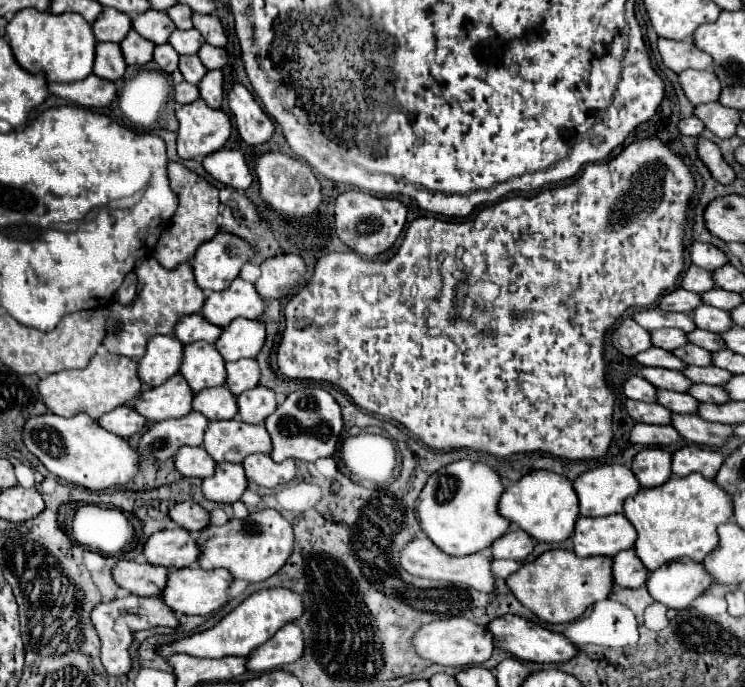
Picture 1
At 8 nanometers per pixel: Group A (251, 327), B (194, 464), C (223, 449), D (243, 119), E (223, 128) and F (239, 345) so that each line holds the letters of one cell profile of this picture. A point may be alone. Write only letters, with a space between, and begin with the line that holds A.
A F
B
C
D
E

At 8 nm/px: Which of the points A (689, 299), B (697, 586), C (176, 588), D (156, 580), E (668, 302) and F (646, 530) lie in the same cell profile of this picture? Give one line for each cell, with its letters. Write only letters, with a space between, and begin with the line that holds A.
A E
B
C
D
F

